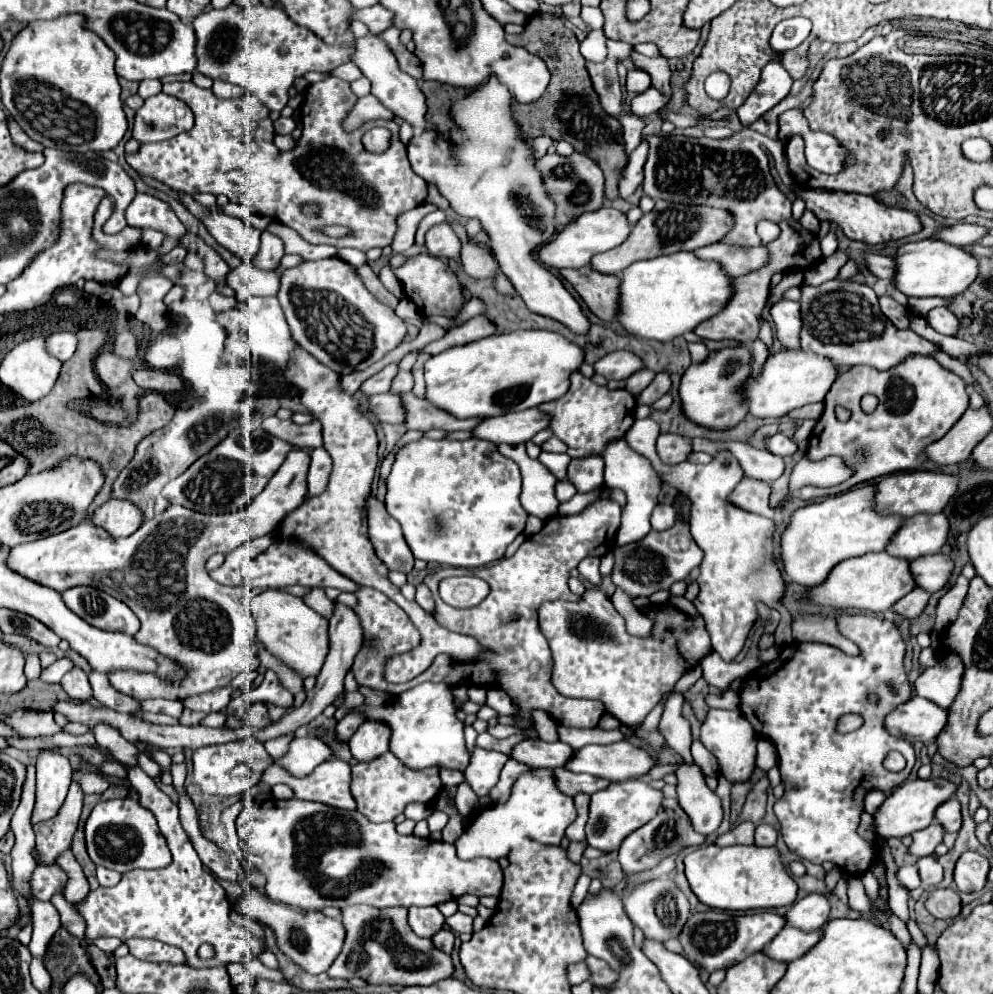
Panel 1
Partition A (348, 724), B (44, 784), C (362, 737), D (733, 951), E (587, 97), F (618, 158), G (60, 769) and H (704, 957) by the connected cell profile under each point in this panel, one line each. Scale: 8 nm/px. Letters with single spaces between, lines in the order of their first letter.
A
B G
C
D H
E F

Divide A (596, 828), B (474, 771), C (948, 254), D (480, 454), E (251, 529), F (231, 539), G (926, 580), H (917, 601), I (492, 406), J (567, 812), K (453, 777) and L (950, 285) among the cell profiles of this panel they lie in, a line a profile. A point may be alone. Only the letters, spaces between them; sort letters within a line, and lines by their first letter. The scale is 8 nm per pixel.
A
B
C L
D
E F
G
H
I
J
K

